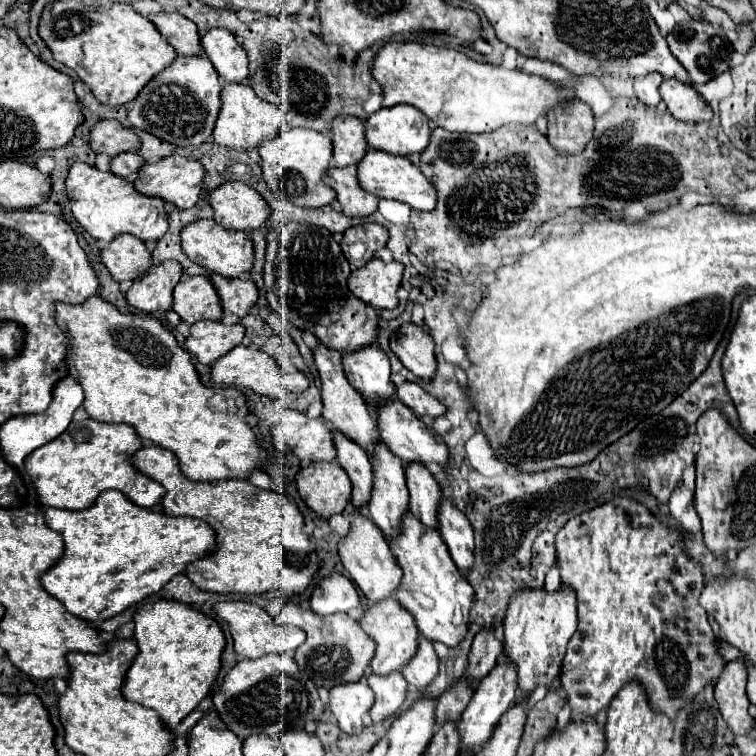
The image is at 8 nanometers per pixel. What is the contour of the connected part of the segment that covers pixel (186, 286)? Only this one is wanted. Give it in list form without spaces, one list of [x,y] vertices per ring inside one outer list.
[[[186,276],[174,288],[174,312],[188,324],[222,320],[222,306],[212,282],[204,276]]]

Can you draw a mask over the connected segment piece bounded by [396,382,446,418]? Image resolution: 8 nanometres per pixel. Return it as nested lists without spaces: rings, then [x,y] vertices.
[[[404,382],[400,386],[396,386],[396,398],[402,400],[416,416],[442,416],[446,410],[444,406],[430,396],[428,392],[424,392],[418,384],[414,382]]]

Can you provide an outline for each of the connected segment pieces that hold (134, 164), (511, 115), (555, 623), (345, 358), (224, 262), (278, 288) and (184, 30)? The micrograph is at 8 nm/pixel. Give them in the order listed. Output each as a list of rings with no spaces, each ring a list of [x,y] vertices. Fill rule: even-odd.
[[[122,152],[112,158],[110,172],[120,178],[126,178],[130,174],[136,174],[142,168],[142,164],[144,164],[144,158],[138,152]]]
[[[386,42],[372,60],[372,78],[382,86],[384,106],[412,104],[440,128],[470,134],[492,132],[506,122],[534,124],[538,116],[568,96],[568,92],[562,90],[560,94],[556,84],[540,76],[476,62],[464,52],[418,42]]]
[[[546,588],[540,590],[516,590],[512,594],[512,602],[508,604],[506,616],[504,616],[504,654],[518,666],[518,688],[524,696],[528,696],[538,686],[550,686],[552,680],[558,676],[568,640],[576,632],[576,594],[572,590],[556,590],[546,592]]]
[[[368,346],[368,350],[360,350],[360,354],[342,354],[342,364],[348,382],[366,402],[376,404],[394,394],[394,384],[390,382],[390,360],[380,346]]]
[[[196,220],[188,226],[184,226],[184,232],[180,232],[180,244],[184,254],[204,266],[206,270],[218,272],[228,278],[240,278],[246,276],[248,270],[252,268],[254,262],[254,250],[252,250],[252,238],[246,232],[236,232],[236,230],[226,230],[214,220]]]
[[[286,222],[280,228],[272,226],[266,234],[264,286],[272,310],[292,326],[310,330],[324,346],[338,352],[354,352],[360,346],[376,342],[376,308],[366,306],[366,302],[360,302],[348,290],[348,276],[348,260],[326,228],[306,222]],[[276,238],[280,244],[278,254]]]
[[[160,12],[148,18],[156,30],[166,36],[168,44],[176,50],[176,54],[182,56],[194,56],[200,54],[200,36],[196,24],[192,20],[184,18],[182,14],[176,12]]]

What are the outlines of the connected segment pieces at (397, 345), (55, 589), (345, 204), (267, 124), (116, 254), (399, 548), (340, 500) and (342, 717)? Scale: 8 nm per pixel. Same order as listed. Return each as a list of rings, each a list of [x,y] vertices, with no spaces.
[[[404,322],[398,332],[390,338],[390,348],[414,376],[424,380],[430,380],[434,376],[434,340],[430,338],[426,326]]]
[[[118,490],[102,492],[86,510],[46,508],[46,524],[64,538],[64,554],[42,574],[42,586],[82,620],[108,620],[160,592],[186,564],[214,552],[216,540],[204,520],[166,516],[140,508]]]
[[[330,166],[324,174],[324,182],[336,192],[336,200],[340,204],[342,214],[346,216],[368,216],[378,210],[378,198],[360,190],[356,178],[356,166],[336,168]]]
[[[238,82],[238,86],[224,84],[222,88],[222,106],[220,114],[216,118],[216,126],[212,132],[212,138],[220,146],[228,146],[234,150],[246,150],[246,148],[258,148],[260,142],[274,138],[284,124],[282,112],[262,98],[256,96],[256,92],[250,88],[250,84]]]
[[[122,234],[100,252],[100,258],[116,282],[136,280],[150,266],[152,256],[144,242],[132,234]]]
[[[414,514],[404,516],[404,530],[390,542],[390,550],[402,568],[400,590],[396,600],[414,616],[418,630],[428,640],[440,640],[448,648],[458,646],[468,630],[468,614],[474,602],[474,590],[456,570],[438,530],[428,530]]]
[[[312,462],[296,474],[296,484],[308,508],[324,520],[344,512],[350,502],[352,484],[338,462]]]
[[[366,682],[340,684],[330,688],[330,712],[338,720],[338,726],[348,734],[356,734],[364,728],[366,714],[372,704],[374,692]]]

